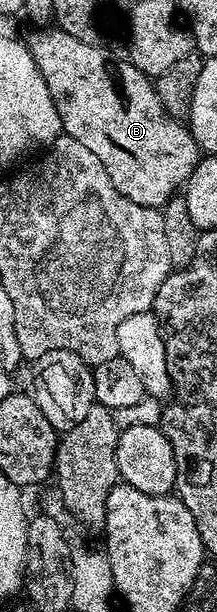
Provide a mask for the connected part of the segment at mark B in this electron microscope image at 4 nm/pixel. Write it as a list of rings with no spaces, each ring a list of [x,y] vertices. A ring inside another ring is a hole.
[[[56,26],[50,28],[50,32],[33,30],[37,32],[30,34],[27,47],[35,58],[35,66],[39,66],[39,74],[43,74],[43,82],[47,82],[55,110],[61,116],[64,135],[75,138],[75,142],[83,142],[83,146],[103,162],[103,170],[107,170],[107,178],[111,178],[119,194],[131,198],[131,202],[139,206],[161,210],[173,196],[178,195],[179,189],[195,170],[199,149],[193,141],[193,133],[182,121],[165,113],[154,81],[144,76],[128,59],[116,60],[105,46],[79,42],[79,38],[71,38],[71,34]]]

